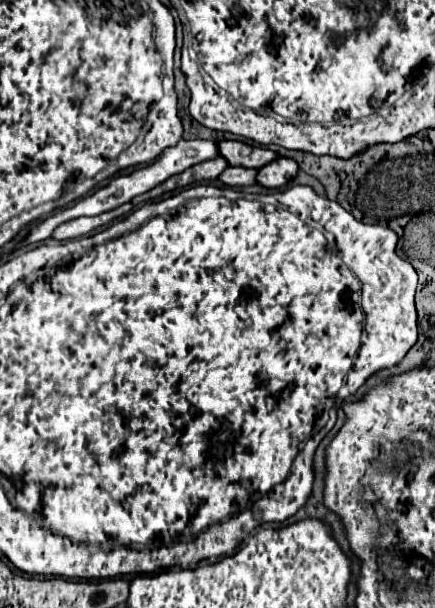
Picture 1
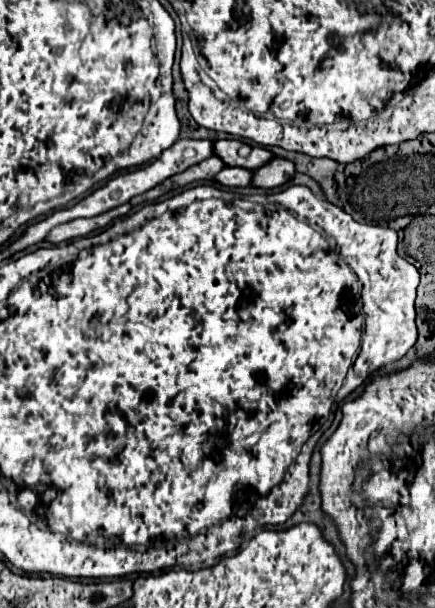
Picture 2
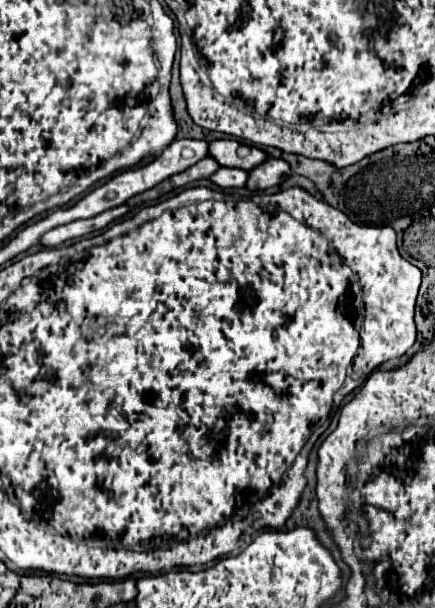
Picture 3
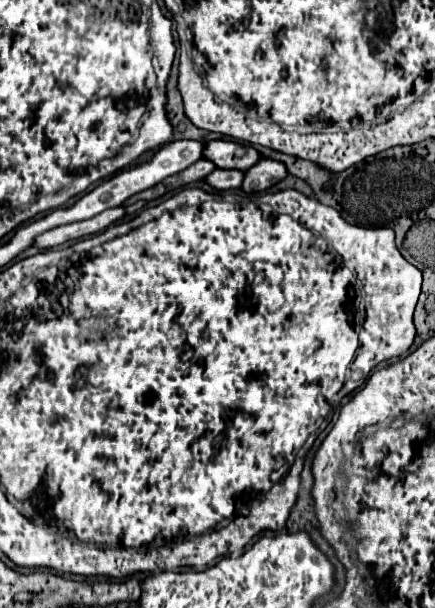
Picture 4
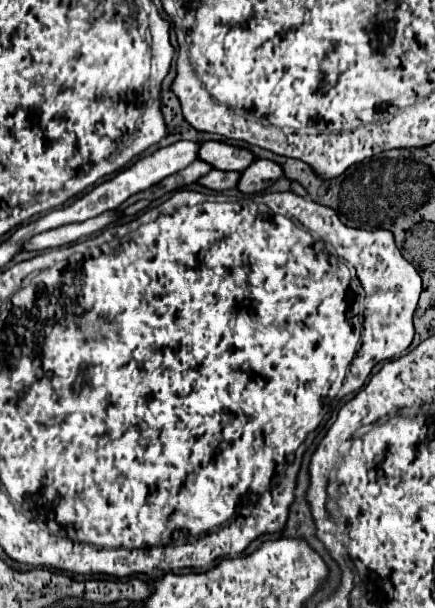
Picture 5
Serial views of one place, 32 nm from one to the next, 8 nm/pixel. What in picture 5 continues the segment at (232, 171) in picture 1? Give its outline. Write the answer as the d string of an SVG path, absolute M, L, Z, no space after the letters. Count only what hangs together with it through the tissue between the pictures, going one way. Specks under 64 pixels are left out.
M210 170L206 176L202 176L202 180L198 180L200 186L208 188L208 190L230 190L236 188L238 184L238 172L222 172L222 170Z

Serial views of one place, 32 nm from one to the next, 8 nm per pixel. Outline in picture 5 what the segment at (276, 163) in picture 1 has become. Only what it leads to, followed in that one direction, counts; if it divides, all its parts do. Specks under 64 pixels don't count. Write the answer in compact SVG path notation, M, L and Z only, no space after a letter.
M254 160L238 180L238 190L242 194L258 194L282 178L282 168L270 160Z

